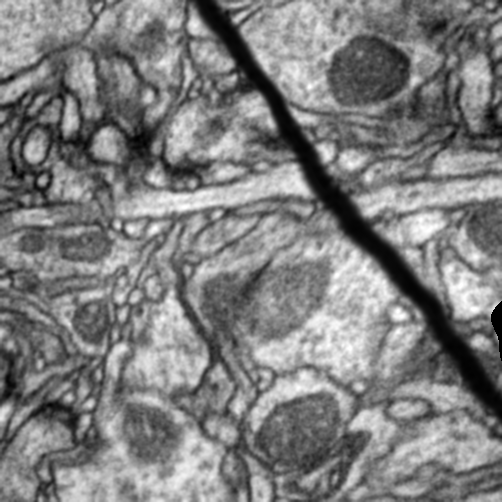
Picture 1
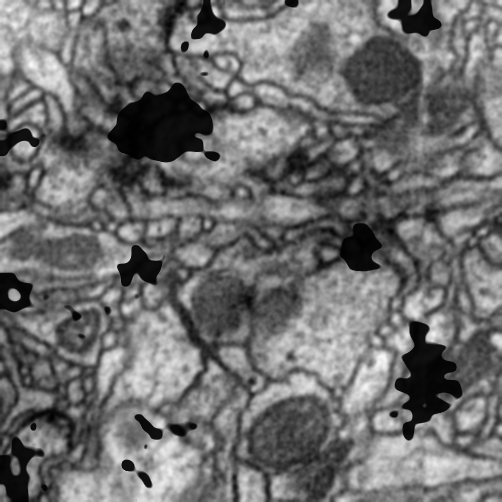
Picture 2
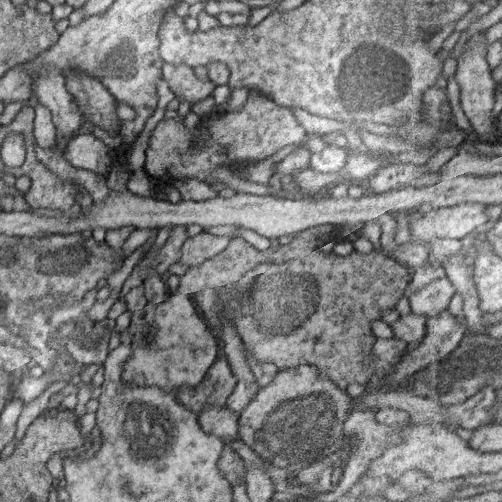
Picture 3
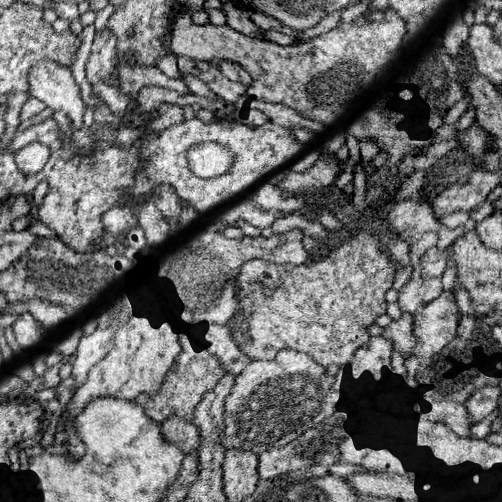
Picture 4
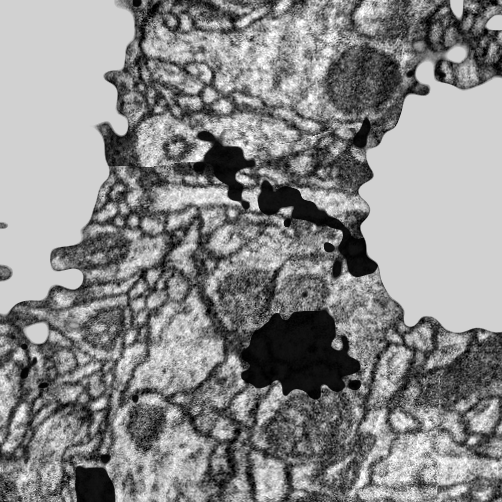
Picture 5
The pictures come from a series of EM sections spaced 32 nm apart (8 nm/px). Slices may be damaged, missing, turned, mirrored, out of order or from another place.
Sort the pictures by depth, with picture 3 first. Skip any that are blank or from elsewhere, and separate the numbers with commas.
3, 1, 5, 2, 4

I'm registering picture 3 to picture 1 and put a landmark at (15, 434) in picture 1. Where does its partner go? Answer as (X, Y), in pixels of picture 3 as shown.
(25, 432)

